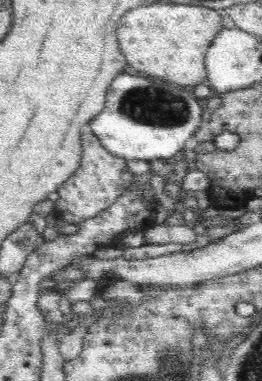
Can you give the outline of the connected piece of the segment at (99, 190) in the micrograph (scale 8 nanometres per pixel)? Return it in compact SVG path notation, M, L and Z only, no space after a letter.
M85 129L81 137L82 161L79 168L56 190L59 198L54 202L54 213L68 222L68 229L108 210L120 194L131 189L131 183L135 180L135 175L128 171L126 159L111 154L95 133Z

